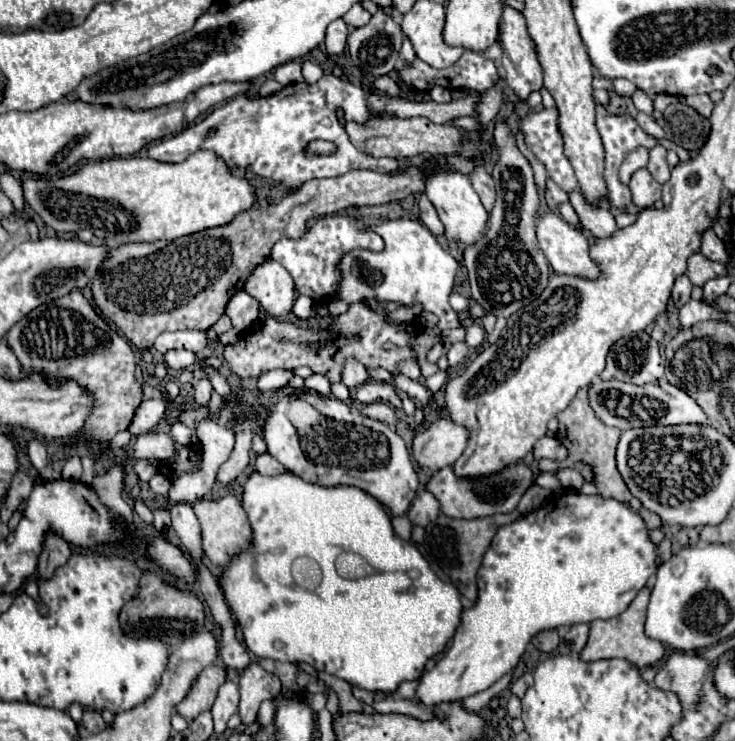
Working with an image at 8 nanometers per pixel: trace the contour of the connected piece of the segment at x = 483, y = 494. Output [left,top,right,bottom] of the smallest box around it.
[427,462,535,518]

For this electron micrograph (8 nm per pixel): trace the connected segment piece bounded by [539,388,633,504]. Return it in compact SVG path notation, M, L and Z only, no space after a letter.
M583 388L581 392L577 392L577 396L569 404L569 408L565 412L557 414L559 424L565 426L565 436L567 436L567 442L569 442L569 458L565 462L539 460L539 468L545 470L545 472L553 472L557 468L565 468L565 466L573 468L577 462L583 462L583 464L587 464L591 468L593 484L597 486L597 490L599 490L599 494L603 498L613 498L613 500L619 500L619 502L627 504L633 496L627 490L627 486L621 480L621 474L617 472L617 466L615 466L615 448L617 448L621 430L619 428L609 428L597 418L593 408L589 406L589 398L587 398L589 394L587 392L589 392L589 388Z

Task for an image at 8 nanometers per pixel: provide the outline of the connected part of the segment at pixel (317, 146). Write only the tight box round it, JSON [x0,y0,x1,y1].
[305,140,337,154]

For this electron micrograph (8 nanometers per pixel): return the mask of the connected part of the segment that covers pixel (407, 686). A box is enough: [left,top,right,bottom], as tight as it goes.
[393,680,417,700]

